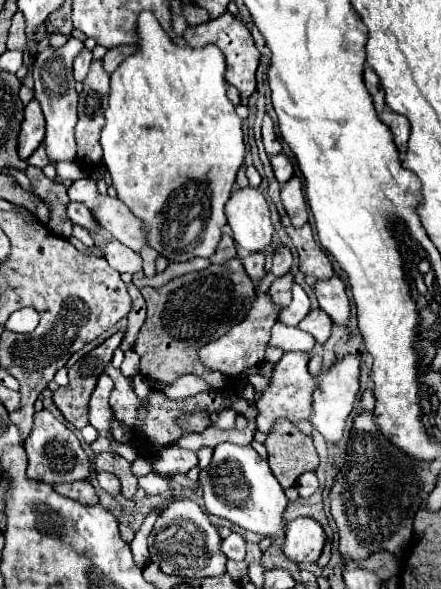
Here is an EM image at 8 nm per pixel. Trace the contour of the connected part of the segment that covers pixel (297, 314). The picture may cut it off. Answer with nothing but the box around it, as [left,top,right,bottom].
[278,285,310,327]

